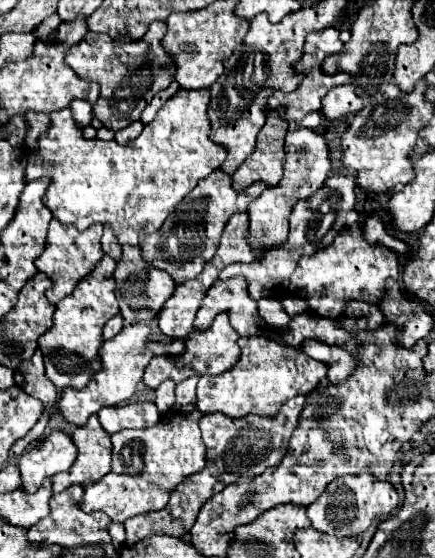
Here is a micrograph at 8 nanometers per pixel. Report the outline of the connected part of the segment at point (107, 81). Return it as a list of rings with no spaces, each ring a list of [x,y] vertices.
[[[163,21],[151,23],[149,29],[147,29],[147,33],[143,35],[143,39],[139,39],[139,41],[133,41],[129,35],[117,35],[117,37],[113,39],[113,37],[107,35],[107,33],[93,33],[93,31],[89,31],[89,33],[81,39],[79,45],[75,45],[75,47],[71,47],[71,51],[67,51],[67,59],[65,59],[67,65],[69,65],[71,69],[77,69],[77,73],[79,73],[79,69],[81,69],[79,75],[81,75],[83,79],[95,81],[95,83],[101,85],[101,95],[99,95],[99,101],[97,101],[95,107],[93,107],[93,115],[95,115],[105,127],[117,131],[117,129],[123,129],[123,127],[127,127],[129,123],[137,121],[137,119],[141,117],[143,109],[151,103],[151,99],[153,99],[161,89],[167,89],[167,87],[175,81],[175,71],[177,71],[177,69],[175,69],[175,59],[163,49],[163,43],[161,43],[161,39],[163,39],[165,33],[167,33],[167,23],[163,23]]]

